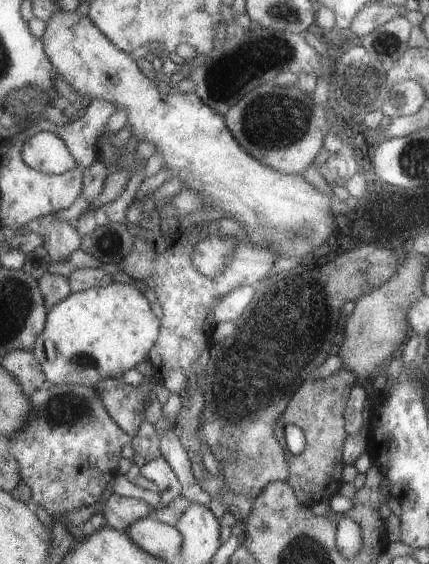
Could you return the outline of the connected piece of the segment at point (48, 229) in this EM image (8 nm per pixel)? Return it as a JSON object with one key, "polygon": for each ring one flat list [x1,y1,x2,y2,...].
{"polygon":[[47,214,35,218,26,227,26,231,35,231,45,236,45,248,53,262,63,262,78,248,81,249,82,234,76,226,59,221,56,214]]}

